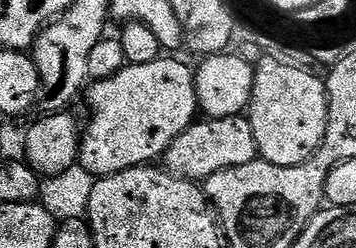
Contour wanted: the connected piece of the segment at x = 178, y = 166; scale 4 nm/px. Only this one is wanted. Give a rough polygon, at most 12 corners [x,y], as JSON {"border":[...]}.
{"border":[[246,116],[199,119],[168,147],[176,177],[202,183],[256,160]]}

